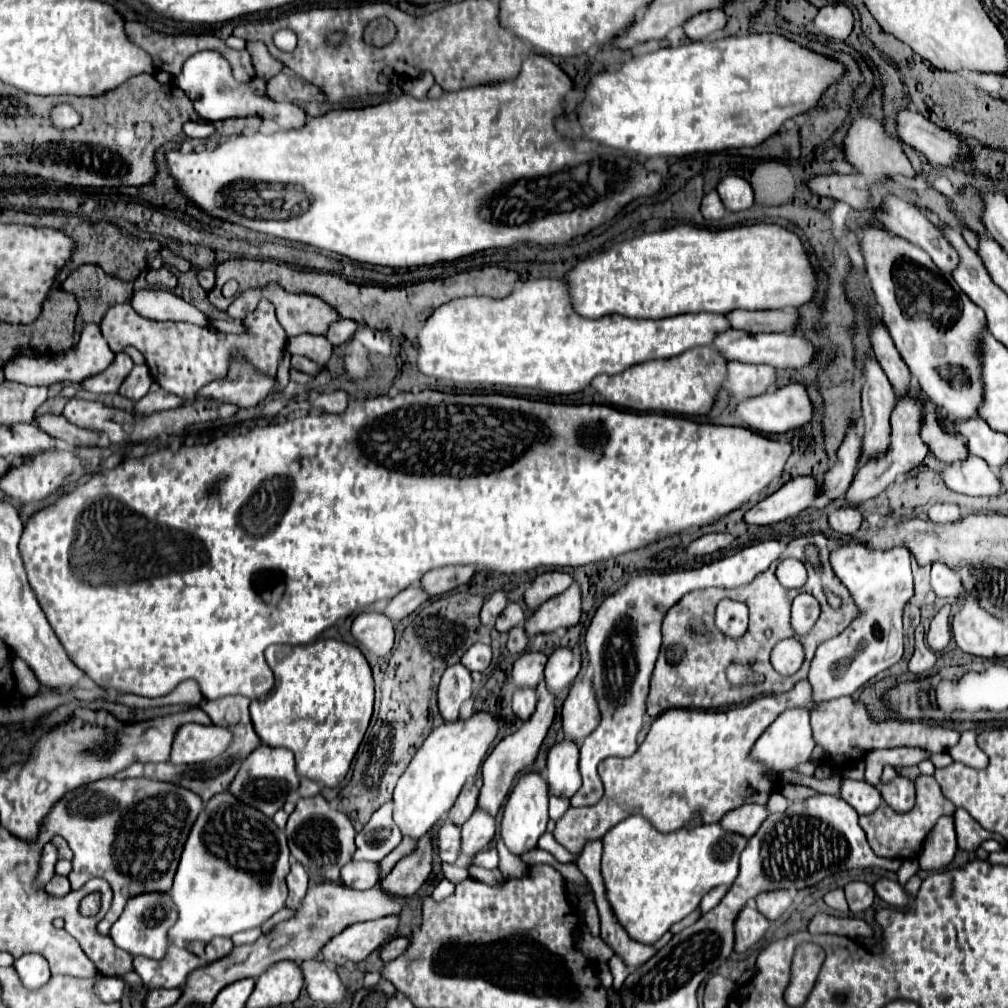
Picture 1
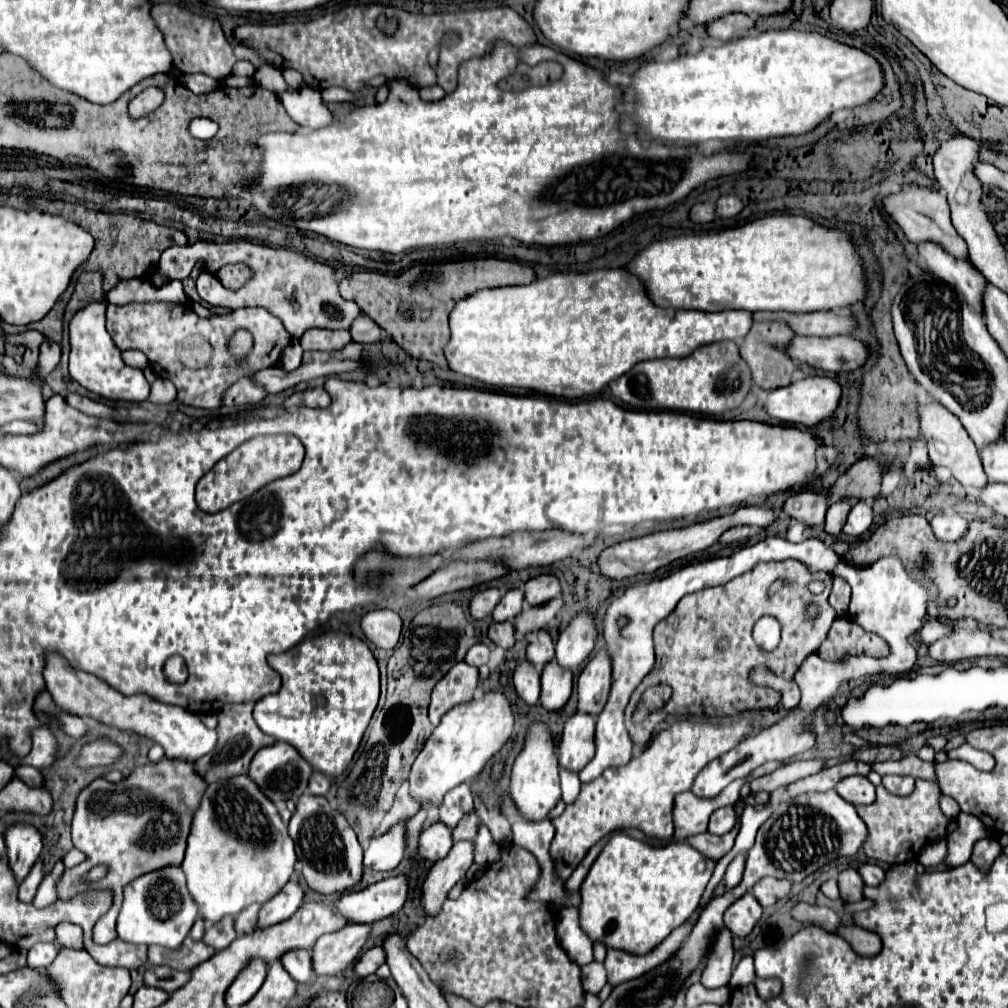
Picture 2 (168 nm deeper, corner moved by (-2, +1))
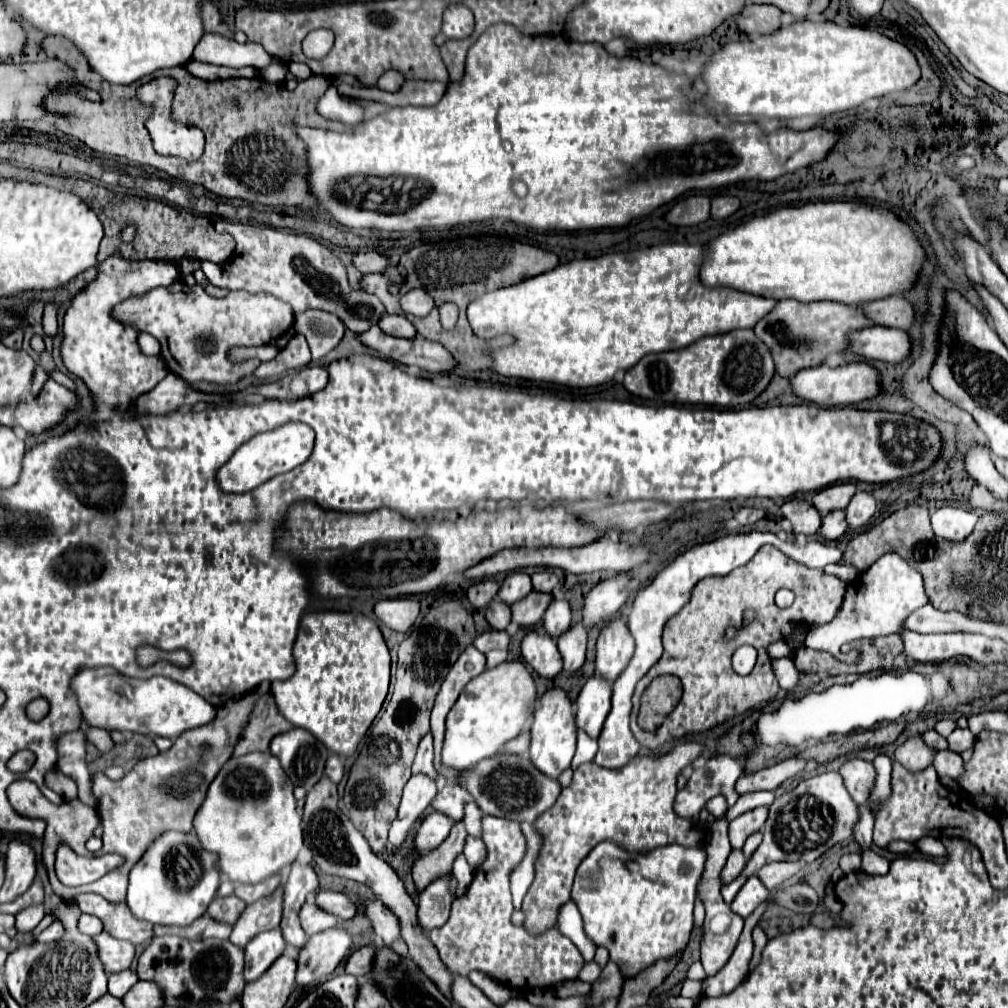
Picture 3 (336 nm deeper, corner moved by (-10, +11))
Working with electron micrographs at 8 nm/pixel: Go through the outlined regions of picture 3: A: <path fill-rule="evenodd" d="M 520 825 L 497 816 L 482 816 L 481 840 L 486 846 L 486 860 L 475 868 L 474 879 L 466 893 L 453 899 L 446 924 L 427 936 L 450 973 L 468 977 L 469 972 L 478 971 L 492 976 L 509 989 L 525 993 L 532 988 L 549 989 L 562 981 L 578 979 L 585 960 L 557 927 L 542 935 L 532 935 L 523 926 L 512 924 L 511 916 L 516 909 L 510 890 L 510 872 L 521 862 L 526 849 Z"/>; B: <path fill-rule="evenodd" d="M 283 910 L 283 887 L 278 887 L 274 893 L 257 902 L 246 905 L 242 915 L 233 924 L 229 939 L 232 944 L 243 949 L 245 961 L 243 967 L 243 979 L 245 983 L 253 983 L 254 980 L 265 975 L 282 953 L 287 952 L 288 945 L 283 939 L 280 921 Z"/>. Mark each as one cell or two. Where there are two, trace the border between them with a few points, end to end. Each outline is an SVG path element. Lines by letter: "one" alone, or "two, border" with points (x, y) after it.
A: one
B: two, border (279, 927), (257, 933), (243, 949)

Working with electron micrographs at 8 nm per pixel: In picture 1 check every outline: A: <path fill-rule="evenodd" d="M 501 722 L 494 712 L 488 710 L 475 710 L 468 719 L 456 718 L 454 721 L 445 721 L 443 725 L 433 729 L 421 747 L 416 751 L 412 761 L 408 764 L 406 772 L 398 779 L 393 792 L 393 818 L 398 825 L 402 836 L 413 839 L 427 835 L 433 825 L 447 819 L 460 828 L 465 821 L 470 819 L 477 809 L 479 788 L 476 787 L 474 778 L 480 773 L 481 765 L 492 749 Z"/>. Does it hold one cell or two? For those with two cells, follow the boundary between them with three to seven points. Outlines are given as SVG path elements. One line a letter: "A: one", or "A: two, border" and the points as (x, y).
A: two, border (473, 779), (471, 777), (461, 787), (453, 804), (446, 813), (446, 818)

